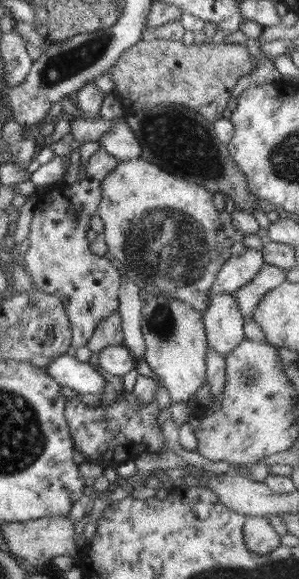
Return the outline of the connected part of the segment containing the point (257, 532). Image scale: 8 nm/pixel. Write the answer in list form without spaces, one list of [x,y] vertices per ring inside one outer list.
[[[247,517],[243,522],[243,538],[247,549],[257,555],[270,554],[281,545],[281,536],[266,517]]]

